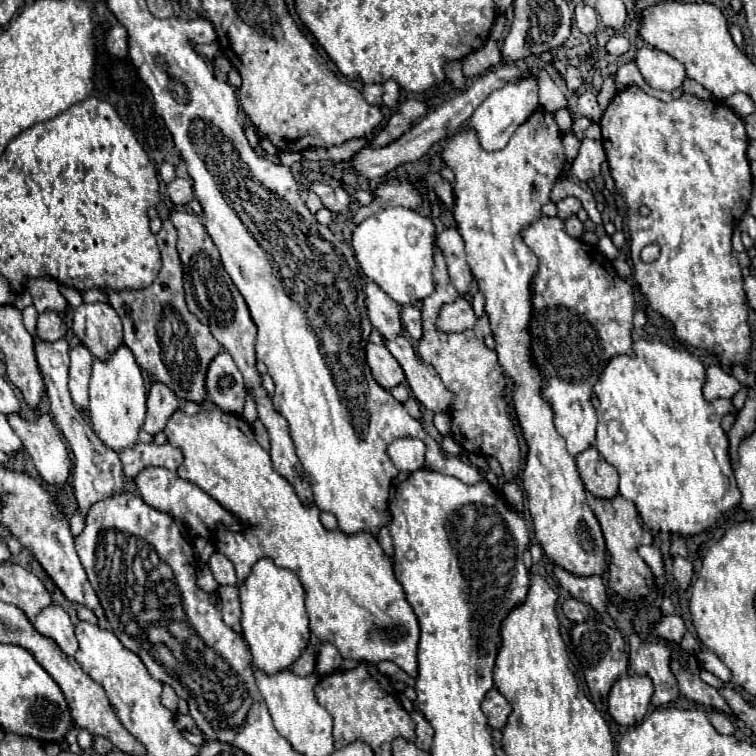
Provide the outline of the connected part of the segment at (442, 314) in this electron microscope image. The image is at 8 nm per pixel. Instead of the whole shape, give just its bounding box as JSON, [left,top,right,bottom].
[437,297,477,333]

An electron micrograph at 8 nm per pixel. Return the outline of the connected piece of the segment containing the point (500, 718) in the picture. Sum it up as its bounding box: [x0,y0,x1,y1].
[481,689,511,729]

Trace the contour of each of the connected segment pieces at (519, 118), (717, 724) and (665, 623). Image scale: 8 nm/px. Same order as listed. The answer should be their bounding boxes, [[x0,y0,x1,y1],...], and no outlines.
[[471,75,539,151],[711,711,735,735],[655,615,685,643]]

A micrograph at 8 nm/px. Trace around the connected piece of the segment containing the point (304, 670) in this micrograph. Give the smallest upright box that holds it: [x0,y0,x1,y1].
[291,635,319,677]

